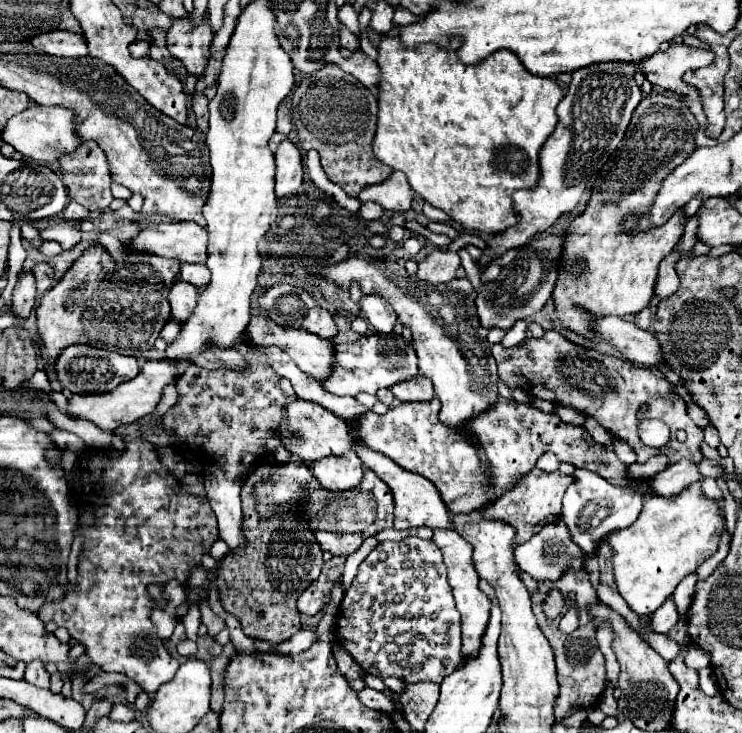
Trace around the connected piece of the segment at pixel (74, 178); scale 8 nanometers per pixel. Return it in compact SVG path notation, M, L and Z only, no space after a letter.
M82 143L76 147L76 151L72 153L64 153L58 159L60 165L60 173L62 173L62 181L66 185L68 197L76 203L80 203L82 207L86 207L88 211L96 211L96 209L106 209L112 203L112 193L110 193L110 185L112 185L112 177L108 171L108 163L106 163L106 155L104 151L100 151L100 147L96 143Z

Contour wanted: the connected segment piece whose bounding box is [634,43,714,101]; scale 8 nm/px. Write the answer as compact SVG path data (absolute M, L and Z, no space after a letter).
M672 43L668 51L658 51L652 57L634 65L634 71L644 73L644 77L660 89L678 93L682 99L688 101L688 87L682 83L682 75L688 69L706 67L714 61L712 51L702 49L688 49L682 43Z

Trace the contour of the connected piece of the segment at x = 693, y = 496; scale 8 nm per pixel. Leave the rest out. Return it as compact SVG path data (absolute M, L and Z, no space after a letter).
M700 483L674 497L650 497L640 517L626 529L606 537L612 547L612 571L618 593L636 615L652 615L676 589L686 573L696 571L716 553L726 519L718 515L718 503L708 499Z

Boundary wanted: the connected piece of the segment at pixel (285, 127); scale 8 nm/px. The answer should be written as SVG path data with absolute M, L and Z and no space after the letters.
M282 103L282 105L278 107L278 125L276 125L276 131L288 135L288 133L292 131L292 127L294 127L294 125L292 125L292 119L290 119L290 111L288 111L286 103Z

